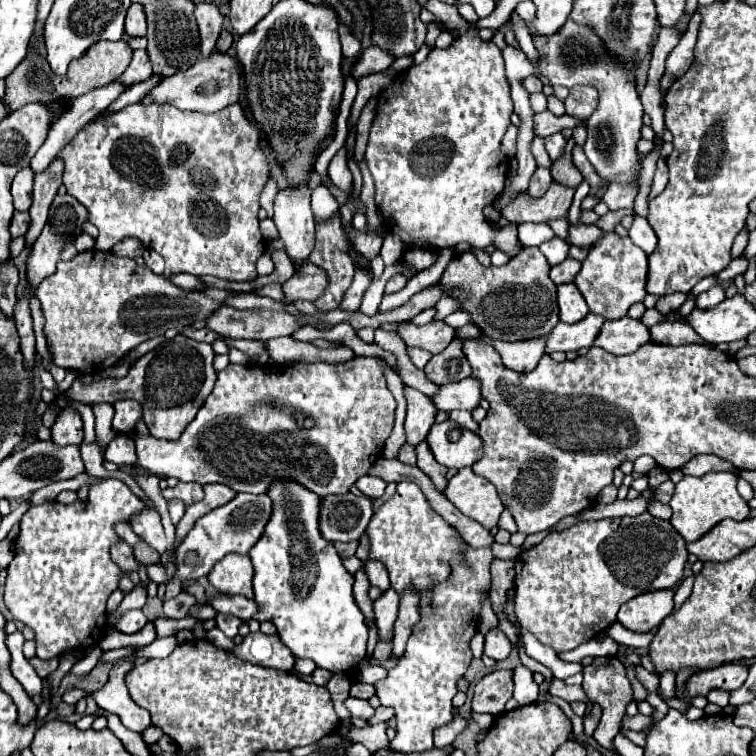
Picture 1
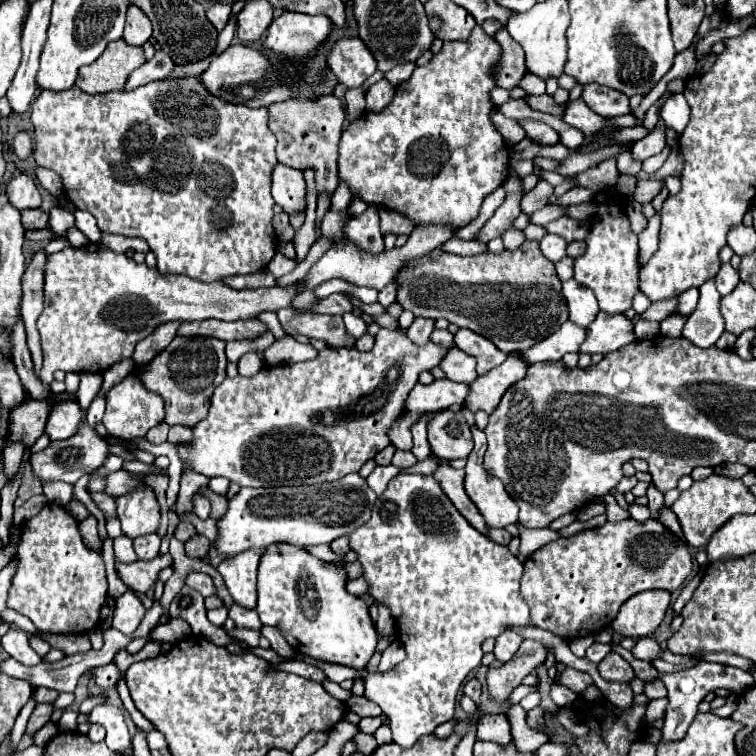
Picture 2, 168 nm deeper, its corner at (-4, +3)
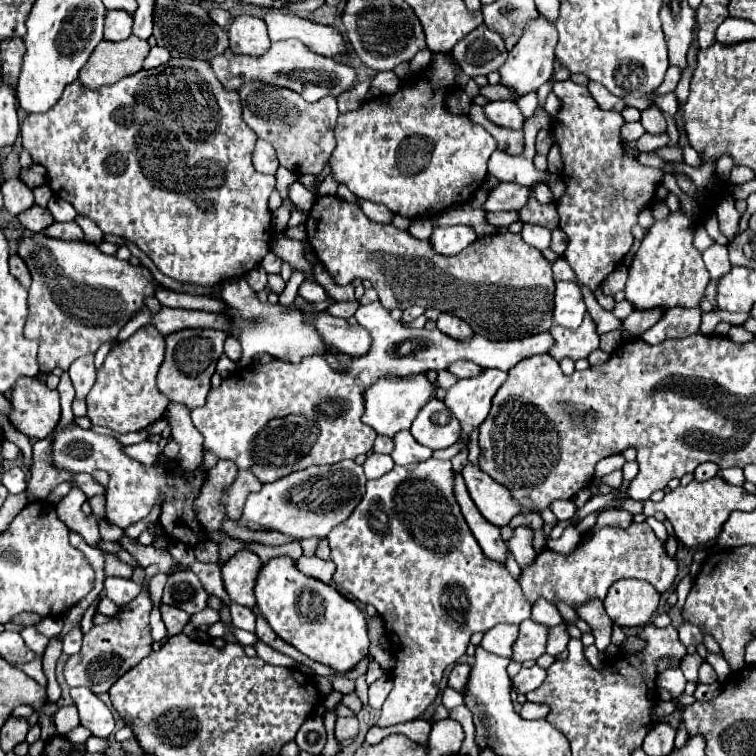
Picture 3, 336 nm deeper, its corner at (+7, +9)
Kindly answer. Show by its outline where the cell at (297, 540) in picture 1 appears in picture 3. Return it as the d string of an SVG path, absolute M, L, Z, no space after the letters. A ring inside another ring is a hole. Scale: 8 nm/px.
M277 557L263 565L255 585L255 597L271 629L317 663L347 673L369 653L367 621L359 607L345 599L335 587L297 571L291 557Z

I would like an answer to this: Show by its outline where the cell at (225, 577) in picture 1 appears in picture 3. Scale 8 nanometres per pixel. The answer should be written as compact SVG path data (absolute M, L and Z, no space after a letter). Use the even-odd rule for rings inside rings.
M241 549L241 553L235 553L223 567L223 581L225 589L233 603L243 607L255 605L255 581L257 573L261 571L263 561L249 549Z

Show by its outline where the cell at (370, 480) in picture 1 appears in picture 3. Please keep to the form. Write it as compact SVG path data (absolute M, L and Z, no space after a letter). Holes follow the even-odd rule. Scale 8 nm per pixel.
M371 453L367 457L367 461L363 463L363 469L365 469L365 475L367 479L377 479L385 473L389 473L393 469L393 459L391 455L377 455L377 453Z

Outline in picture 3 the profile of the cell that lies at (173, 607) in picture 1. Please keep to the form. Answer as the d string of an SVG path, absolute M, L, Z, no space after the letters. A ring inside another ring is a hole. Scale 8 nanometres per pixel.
M177 571L167 577L163 603L179 607L187 613L199 613L207 607L209 593L203 589L199 577L193 571Z

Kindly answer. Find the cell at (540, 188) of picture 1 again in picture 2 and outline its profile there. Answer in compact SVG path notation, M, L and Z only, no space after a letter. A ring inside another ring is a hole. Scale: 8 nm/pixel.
M540 179L538 185L524 195L524 199L522 199L522 203L520 203L520 209L522 209L524 213L532 215L534 211L538 211L538 209L542 209L542 207L548 205L548 199L550 199L552 191L554 191L554 187L552 187L548 181Z

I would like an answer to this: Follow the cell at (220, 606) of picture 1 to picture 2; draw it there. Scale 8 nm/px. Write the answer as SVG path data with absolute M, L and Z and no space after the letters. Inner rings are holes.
M190 573L186 577L186 585L192 587L192 589L196 589L196 591L200 591L202 597L216 595L216 585L214 585L212 577L206 575L206 573Z

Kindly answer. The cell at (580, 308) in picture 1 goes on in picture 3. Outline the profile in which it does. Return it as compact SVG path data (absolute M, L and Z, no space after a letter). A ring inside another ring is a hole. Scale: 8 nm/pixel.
M559 281L555 291L553 321L561 327L575 329L577 325L581 325L583 315L585 315L585 301L581 289L575 283Z

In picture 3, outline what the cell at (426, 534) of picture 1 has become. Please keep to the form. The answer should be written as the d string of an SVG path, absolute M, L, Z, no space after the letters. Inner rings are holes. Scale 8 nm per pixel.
M429 459L405 467L395 465L395 469L383 477L367 481L367 491L351 517L327 535L331 561L337 565L333 583L353 599L373 605L385 621L387 637L395 637L391 639L391 653L397 659L397 665L391 671L395 685L383 703L377 723L379 727L417 719L417 715L421 715L437 697L445 667L455 665L457 659L465 655L469 639L475 631L485 633L497 623L519 625L531 617L531 603L523 597L521 585L503 565L489 561L481 553L481 547L467 527L453 495L453 481L455 471L451 461Z

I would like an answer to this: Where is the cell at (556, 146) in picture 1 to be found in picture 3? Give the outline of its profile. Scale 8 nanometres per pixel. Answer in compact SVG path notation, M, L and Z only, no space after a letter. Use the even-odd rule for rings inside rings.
M495 101L495 103L487 103L483 107L485 117L495 123L497 127L505 127L505 129L523 129L523 115L517 107L515 101Z

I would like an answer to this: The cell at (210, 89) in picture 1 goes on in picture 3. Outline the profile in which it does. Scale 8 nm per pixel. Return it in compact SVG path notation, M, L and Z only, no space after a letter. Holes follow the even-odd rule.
M297 39L273 43L269 53L265 53L265 57L235 57L233 53L225 51L225 55L215 57L211 61L211 67L217 73L219 81L225 83L227 89L237 91L243 83L265 81L265 83L271 83L271 85L289 87L289 89L301 93L303 99L307 99L307 101L319 101L325 95L337 97L337 95L345 93L357 81L357 73L355 73L353 67L349 67L347 63L335 61L331 57L311 53Z

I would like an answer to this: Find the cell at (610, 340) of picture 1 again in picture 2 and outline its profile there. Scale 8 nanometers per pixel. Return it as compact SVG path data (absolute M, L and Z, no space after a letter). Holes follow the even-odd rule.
M602 311L586 331L588 331L588 337L580 345L582 353L606 355L606 353L618 351L620 347L636 339L634 323L626 315L604 315Z

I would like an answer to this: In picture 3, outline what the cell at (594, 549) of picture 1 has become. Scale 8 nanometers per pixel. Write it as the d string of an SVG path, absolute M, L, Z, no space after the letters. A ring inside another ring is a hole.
M603 527L597 533L589 533L581 537L577 549L573 555L563 557L551 549L545 549L537 555L535 563L523 569L519 585L525 593L525 597L535 603L539 597L549 599L555 603L557 599L563 599L567 605L581 605L589 601L591 597L605 599L609 587L619 579L645 579L649 581L659 593L665 593L671 589L675 575L677 575L677 563L675 559L669 559L665 553L665 545L659 543L659 539L623 539L625 529L617 527Z

